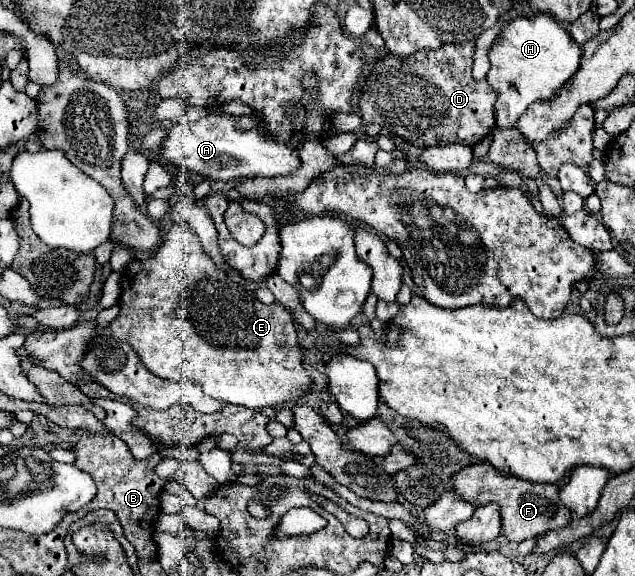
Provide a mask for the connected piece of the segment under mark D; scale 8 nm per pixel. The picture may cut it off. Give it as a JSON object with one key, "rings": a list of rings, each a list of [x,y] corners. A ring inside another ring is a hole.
{"rings":[[[474,42],[442,44],[438,50],[420,50],[406,58],[386,54],[356,84],[362,124],[376,122],[418,148],[440,144],[474,146],[496,126],[496,92],[486,80],[476,82],[472,78],[472,58]]]}

